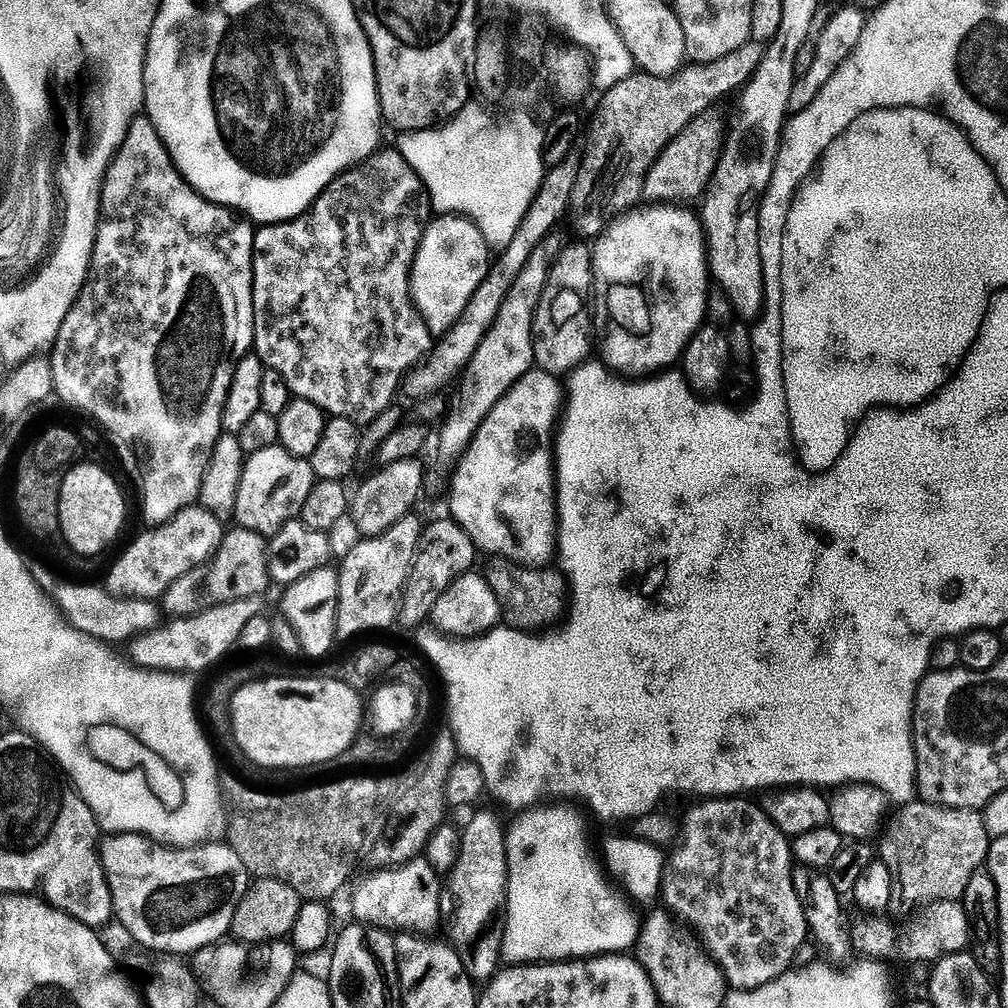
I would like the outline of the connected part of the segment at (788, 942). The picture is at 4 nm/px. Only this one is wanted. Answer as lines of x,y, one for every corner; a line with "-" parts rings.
704,798
684,816
679,836
671,849
672,857
664,864
662,885
663,907
681,925
694,933
705,952
724,972
729,989
754,991
774,982
796,964
800,947
810,933
805,901
796,884
776,868
775,856
792,856
789,837
778,830
763,807
751,804
748,798

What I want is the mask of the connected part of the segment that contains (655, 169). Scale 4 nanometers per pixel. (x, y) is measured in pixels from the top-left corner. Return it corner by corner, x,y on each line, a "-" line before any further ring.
719,111
704,112
666,150
662,150
660,157
654,162
654,166
646,174
645,190
643,199
652,206
688,206
691,200
699,201
707,192
709,184
712,183
712,175
720,161
720,151
724,149
724,138
726,135
725,117
719,116

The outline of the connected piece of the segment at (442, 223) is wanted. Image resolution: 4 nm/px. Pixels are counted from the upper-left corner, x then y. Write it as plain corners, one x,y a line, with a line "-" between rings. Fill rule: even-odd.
440,214
435,218
427,221
424,237
412,267
412,303
424,317
433,337
440,338
451,332
460,323
464,313
468,311
468,304
471,303
474,294
488,276
488,270
494,263
494,256
480,228
471,220
455,214

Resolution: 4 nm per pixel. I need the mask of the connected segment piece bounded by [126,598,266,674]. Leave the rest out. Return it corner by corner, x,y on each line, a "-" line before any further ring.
255,598
252,600
239,600
229,604
219,604
205,612
199,612
197,616
185,616
172,618
152,629
151,632
141,632
127,645
127,659
137,668
146,668
150,672
175,672
177,674
193,674
192,672
204,672
212,668
232,647
240,644
240,636
246,624
252,618
265,611
264,600

